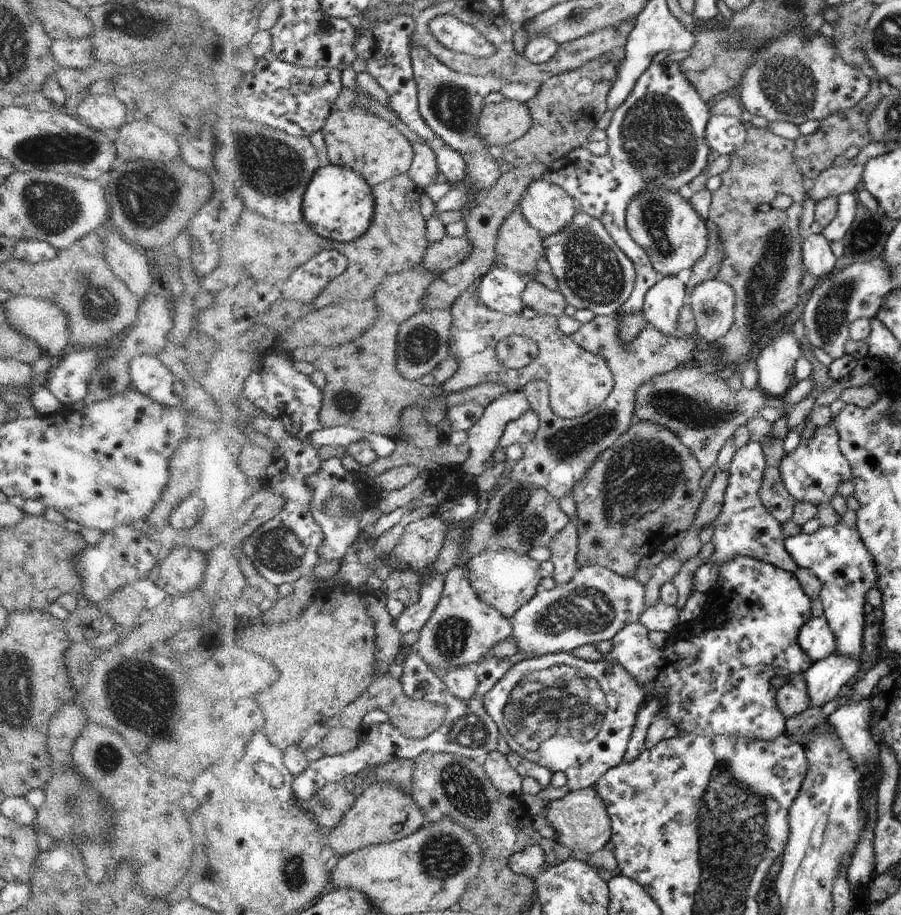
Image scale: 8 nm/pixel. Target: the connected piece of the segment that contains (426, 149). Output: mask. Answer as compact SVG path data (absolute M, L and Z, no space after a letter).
M414 142L415 161L410 170L411 177L424 189L438 182L440 164L436 150L425 142Z

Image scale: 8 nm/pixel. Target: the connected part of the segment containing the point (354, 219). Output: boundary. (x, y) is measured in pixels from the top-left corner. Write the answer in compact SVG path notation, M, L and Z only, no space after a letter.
M344 165L322 167L305 196L304 214L308 226L324 238L351 243L368 234L377 211L374 187L356 169Z

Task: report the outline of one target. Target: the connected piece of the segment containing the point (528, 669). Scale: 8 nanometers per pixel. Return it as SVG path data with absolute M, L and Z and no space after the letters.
M563 652L548 653L547 655L531 659L524 659L512 665L510 670L496 682L492 690L483 695L483 707L490 715L490 718L496 723L499 735L506 740L512 752L523 756L530 762L539 764L541 767L549 768L553 773L556 771L564 772L567 776L569 790L576 791L593 786L605 772L623 762L623 756L627 752L627 744L630 742L632 731L635 728L636 717L639 711L642 710L642 706L646 703L647 698L644 688L640 688L638 682L620 664L614 664L614 662L610 662L604 658L599 661L586 661L574 656L572 652Z

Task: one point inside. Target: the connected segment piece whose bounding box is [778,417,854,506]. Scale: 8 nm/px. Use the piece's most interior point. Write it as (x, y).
(811, 473)

